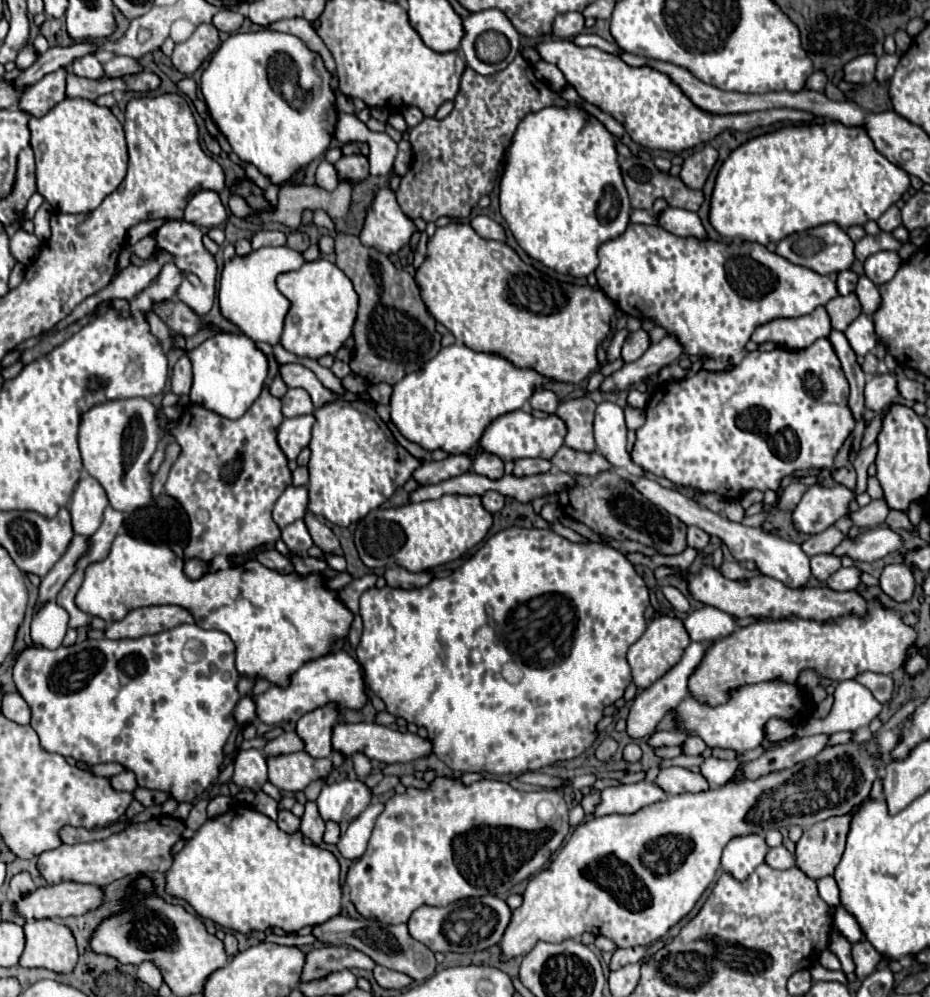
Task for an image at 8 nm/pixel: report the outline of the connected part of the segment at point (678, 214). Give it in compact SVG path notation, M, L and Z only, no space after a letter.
M666 207L662 213L658 213L658 225L666 231L678 235L678 237L706 237L706 231L700 223L700 217L694 211L678 209L678 207Z

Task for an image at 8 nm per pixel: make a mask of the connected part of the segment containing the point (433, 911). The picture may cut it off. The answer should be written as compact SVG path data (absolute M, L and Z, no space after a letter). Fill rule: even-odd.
M496 895L470 897L444 907L422 905L412 913L408 921L408 929L416 941L424 943L432 951L472 953L472 951L482 951L486 947L496 945L510 923L510 915L512 915L510 907Z

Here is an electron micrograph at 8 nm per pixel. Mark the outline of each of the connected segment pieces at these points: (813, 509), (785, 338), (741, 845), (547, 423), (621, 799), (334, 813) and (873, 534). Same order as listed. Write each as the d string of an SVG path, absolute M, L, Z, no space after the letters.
M812 485L794 509L794 525L810 535L822 533L840 517L848 515L848 503L852 499L854 493L842 485Z
M816 307L810 315L802 315L796 319L774 319L762 327L758 327L752 335L754 343L782 343L792 349L806 349L816 339L828 337L832 331L830 317L824 307Z
M762 835L736 837L736 839L732 839L732 841L726 845L726 849L724 849L724 853L722 853L722 871L724 871L724 873L730 873L736 881L744 881L750 873L754 873L754 869L756 869L758 865L764 863L766 853L768 853L768 845L766 845L766 841L764 841Z
M512 411L502 417L496 417L486 431L480 437L480 447L486 453L498 455L502 461L516 461L522 457L538 457L538 459L552 459L552 455L564 445L564 435L566 427L564 421L558 419L556 415L548 417L532 417L530 413L524 411Z
M638 781L630 785L620 785L620 787L608 787L602 791L602 803L596 807L594 817L614 815L614 813L632 815L642 807L648 807L664 799L666 799L666 793L654 783Z
M344 779L338 783L326 783L318 797L318 809L324 821L350 823L358 817L372 801L372 793L360 779Z
M880 525L880 527L872 527L872 529L862 531L852 541L844 539L836 547L834 555L838 555L838 557L848 555L854 561L876 561L876 559L882 559L894 551L900 551L902 545L904 545L904 541L896 531L892 531L886 525Z

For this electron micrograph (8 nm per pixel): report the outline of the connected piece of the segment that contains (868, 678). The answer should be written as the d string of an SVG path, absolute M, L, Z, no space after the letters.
M860 673L858 677L854 677L854 681L862 683L866 689L872 691L872 695L880 701L880 703L888 703L892 693L894 693L894 681L890 675L880 675L880 673Z

